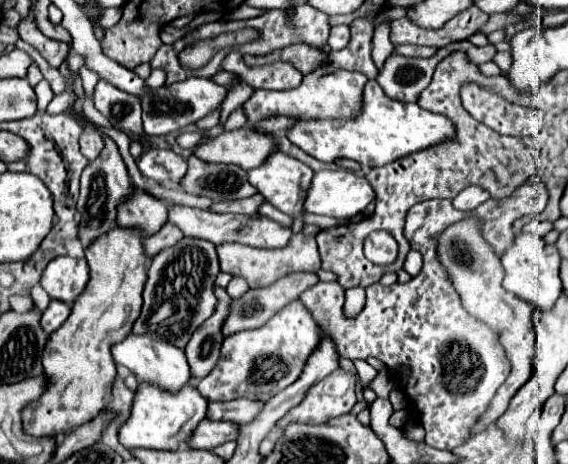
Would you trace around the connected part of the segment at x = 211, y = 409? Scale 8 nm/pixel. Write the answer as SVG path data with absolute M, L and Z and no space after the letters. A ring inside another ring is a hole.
M231 400L231 402L209 402L207 404L207 418L209 420L245 420L257 416L263 402L257 400Z

